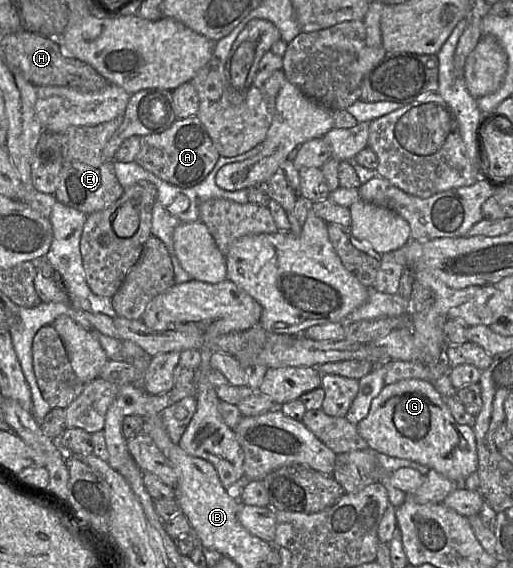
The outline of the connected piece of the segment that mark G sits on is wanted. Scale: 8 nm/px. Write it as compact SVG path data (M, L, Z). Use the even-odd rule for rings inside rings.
M407 379L386 384L379 395L372 400L368 415L356 427L373 451L422 464L458 485L463 485L477 470L478 456L473 427L456 422L432 382Z

